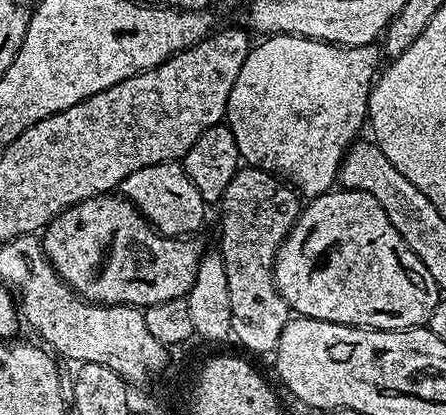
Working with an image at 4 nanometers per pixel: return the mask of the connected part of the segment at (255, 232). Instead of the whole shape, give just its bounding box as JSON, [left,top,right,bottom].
[219,166,302,353]

